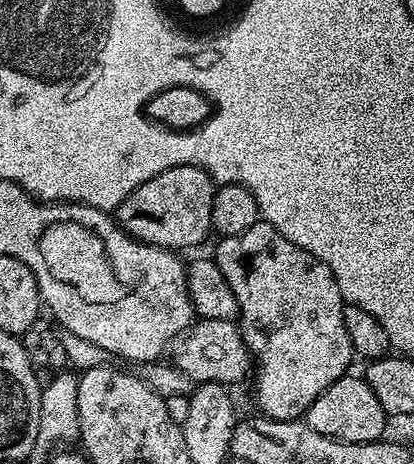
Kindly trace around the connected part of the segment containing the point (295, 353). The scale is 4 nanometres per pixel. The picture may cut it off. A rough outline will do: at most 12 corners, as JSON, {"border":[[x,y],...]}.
{"border":[[263,220],[214,261],[259,413],[303,419],[354,361],[322,260]]}

